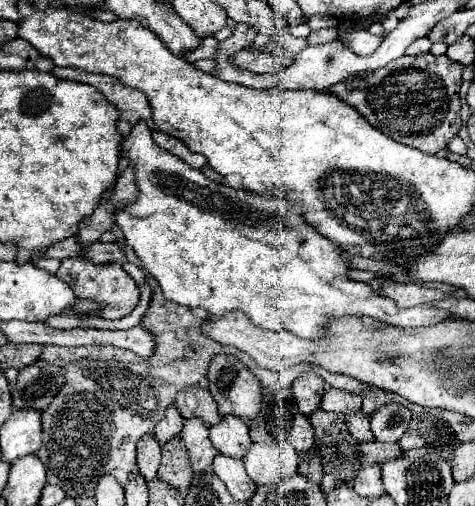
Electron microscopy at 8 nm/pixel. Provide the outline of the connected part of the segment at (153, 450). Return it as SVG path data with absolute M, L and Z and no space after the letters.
M145 434L137 444L137 466L145 480L157 478L159 462L161 462L161 446L153 434Z

